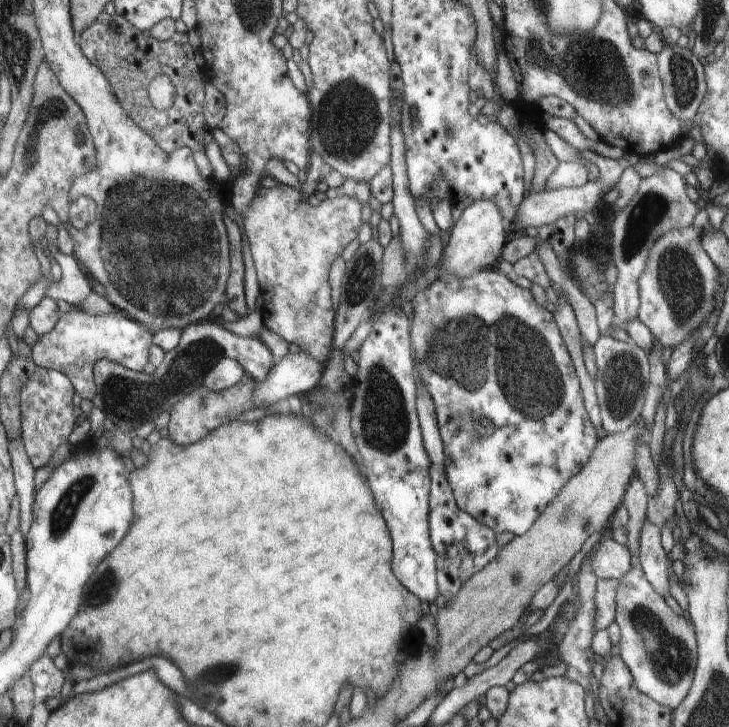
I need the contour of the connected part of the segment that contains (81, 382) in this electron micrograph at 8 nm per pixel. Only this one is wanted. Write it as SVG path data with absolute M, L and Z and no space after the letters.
M73 308L69 314L63 314L57 328L45 336L39 336L33 348L33 360L39 368L59 370L67 374L77 388L83 400L95 402L97 396L97 378L95 368L101 360L117 362L133 372L145 372L147 364L151 362L151 348L155 346L155 332L125 314L105 314L93 316L83 310Z

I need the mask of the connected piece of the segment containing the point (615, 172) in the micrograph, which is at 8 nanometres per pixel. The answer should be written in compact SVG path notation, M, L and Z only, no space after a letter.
M583 150L583 158L587 158L589 162L593 162L599 168L599 178L595 182L583 184L581 188L555 188L555 190L549 190L549 192L533 192L531 190L527 196L523 196L523 200L517 206L517 214L513 216L515 230L539 228L543 224L553 224L555 226L555 222L561 216L569 214L569 212L573 212L573 214L577 214L577 212L585 212L585 214L593 212L593 214L597 214L597 206L603 204L603 196L609 190L615 188L615 184L619 182L623 170L627 166L631 166L629 160L623 158L623 156L619 156L619 158L603 158L603 156L597 156L597 154L589 152L589 150Z

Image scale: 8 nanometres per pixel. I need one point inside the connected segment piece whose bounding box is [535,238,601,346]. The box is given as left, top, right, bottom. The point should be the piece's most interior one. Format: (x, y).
(583, 309)

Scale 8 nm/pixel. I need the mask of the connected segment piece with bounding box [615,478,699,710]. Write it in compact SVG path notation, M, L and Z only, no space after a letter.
M639 478L631 480L627 492L623 496L623 508L629 512L627 526L627 548L631 552L631 570L619 580L615 592L615 624L619 628L619 660L627 666L633 676L635 688L649 696L649 700L677 710L677 706L689 694L693 676L695 676L695 662L697 662L697 636L691 620L687 616L677 616L665 604L663 596L659 596L653 586L643 576L639 566L639 534L645 514L647 514L647 500L649 494Z

